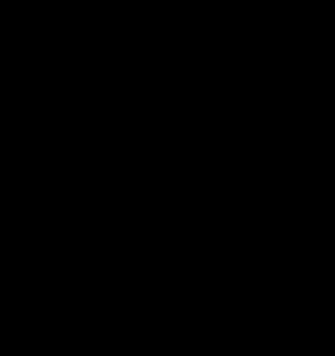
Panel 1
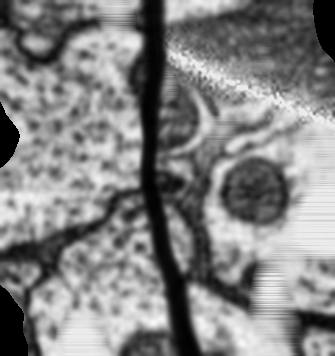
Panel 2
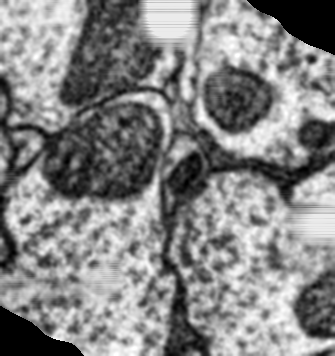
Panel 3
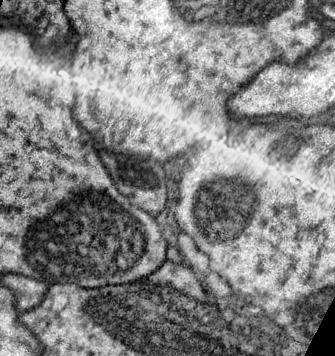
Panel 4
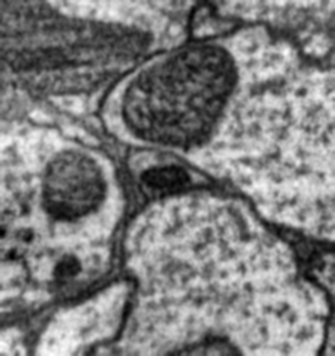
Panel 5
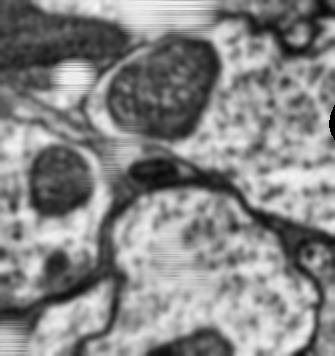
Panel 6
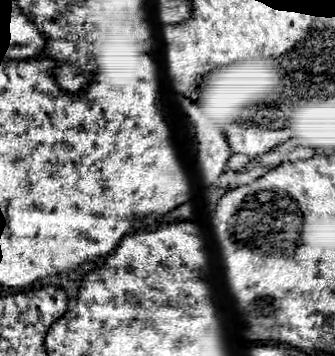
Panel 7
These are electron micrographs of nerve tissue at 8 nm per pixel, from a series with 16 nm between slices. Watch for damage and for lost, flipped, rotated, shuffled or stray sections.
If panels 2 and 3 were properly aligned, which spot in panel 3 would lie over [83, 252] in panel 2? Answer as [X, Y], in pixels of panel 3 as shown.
[199, 308]

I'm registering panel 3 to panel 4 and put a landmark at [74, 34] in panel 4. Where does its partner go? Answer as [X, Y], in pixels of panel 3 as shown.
[204, 346]

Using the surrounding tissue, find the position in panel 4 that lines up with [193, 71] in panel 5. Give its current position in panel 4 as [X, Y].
[63, 255]

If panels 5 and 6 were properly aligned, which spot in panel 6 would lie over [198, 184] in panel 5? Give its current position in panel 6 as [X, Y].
[185, 176]

